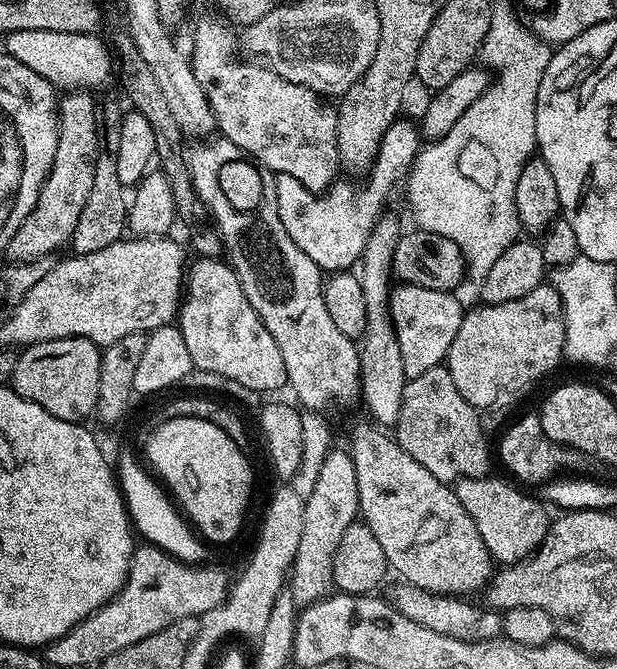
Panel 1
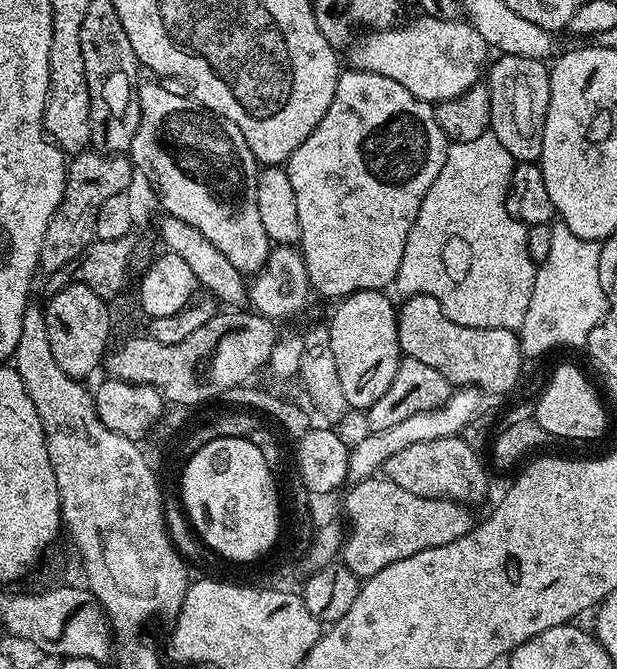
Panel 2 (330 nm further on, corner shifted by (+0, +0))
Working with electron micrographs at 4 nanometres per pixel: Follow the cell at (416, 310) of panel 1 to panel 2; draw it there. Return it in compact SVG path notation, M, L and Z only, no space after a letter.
M366 290L365 292L354 292L339 301L340 304L333 314L332 320L327 321L330 330L330 343L334 349L334 358L338 365L338 378L342 381L342 391L346 394L346 402L349 409L367 410L371 408L386 390L390 390L390 382L394 382L394 374L398 374L402 353L398 342L398 322L396 314L397 305L392 305L392 300L380 290Z

